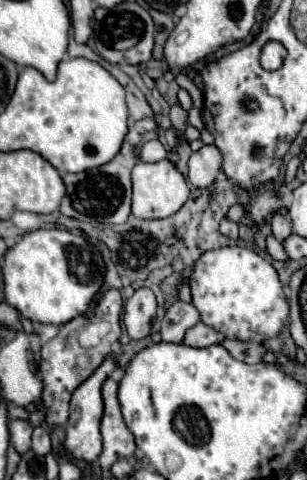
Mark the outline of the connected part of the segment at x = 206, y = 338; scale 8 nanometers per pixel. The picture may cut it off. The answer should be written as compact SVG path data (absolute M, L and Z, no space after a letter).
M202 322L192 326L184 336L184 344L194 346L194 348L206 348L206 346L212 346L213 344L220 344L222 340L224 340L224 334L220 334L218 330L210 328Z

